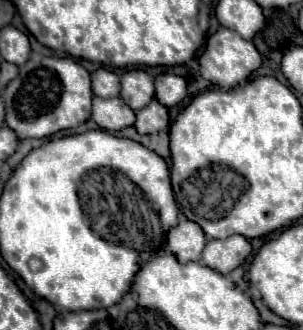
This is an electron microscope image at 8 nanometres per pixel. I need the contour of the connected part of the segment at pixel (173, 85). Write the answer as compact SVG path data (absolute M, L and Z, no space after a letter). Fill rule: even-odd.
M158 74L156 76L156 100L172 108L182 102L186 96L186 80L176 74Z

